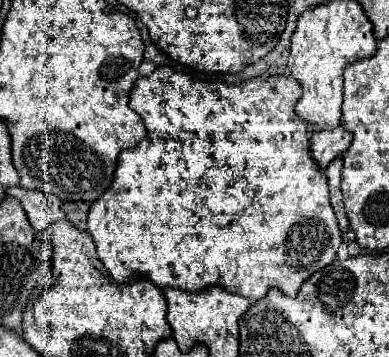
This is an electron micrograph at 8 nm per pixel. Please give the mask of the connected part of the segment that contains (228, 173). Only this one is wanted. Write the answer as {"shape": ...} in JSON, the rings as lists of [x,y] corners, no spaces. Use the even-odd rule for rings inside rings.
{"shape":[[[156,67],[150,77],[140,77],[130,91],[130,107],[144,119],[148,131],[146,139],[118,155],[112,187],[92,203],[88,213],[88,233],[96,243],[98,259],[104,263],[112,279],[116,283],[126,283],[144,275],[156,287],[174,287],[190,293],[218,285],[254,303],[260,301],[272,287],[284,291],[284,295],[298,295],[300,285],[310,279],[310,275],[330,265],[336,257],[342,237],[330,205],[328,179],[310,157],[310,135],[306,131],[306,123],[294,113],[294,103],[300,99],[300,95],[300,83],[292,77],[254,77],[240,85],[230,85],[224,81],[204,81],[188,73],[178,73],[172,67]]]}

